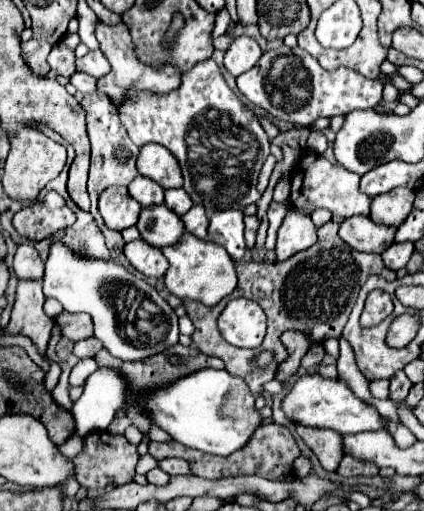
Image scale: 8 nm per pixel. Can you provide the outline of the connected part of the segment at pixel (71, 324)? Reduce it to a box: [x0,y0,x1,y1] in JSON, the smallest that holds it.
[54,313,92,341]

